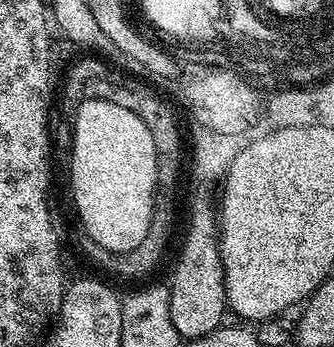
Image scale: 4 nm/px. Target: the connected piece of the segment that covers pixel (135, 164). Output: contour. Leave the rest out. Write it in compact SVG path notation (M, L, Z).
M85 100L78 106L78 117L72 122L71 138L74 141L72 149L73 167L71 170L71 184L77 188L79 202L79 215L85 217L87 231L93 233L97 241L101 241L101 246L108 249L129 249L137 241L141 241L141 232L143 227L149 225L148 206L149 206L149 189L151 188L151 143L149 141L149 132L141 126L141 121L133 121L130 113L117 113L117 108L113 105L98 105L95 101Z

